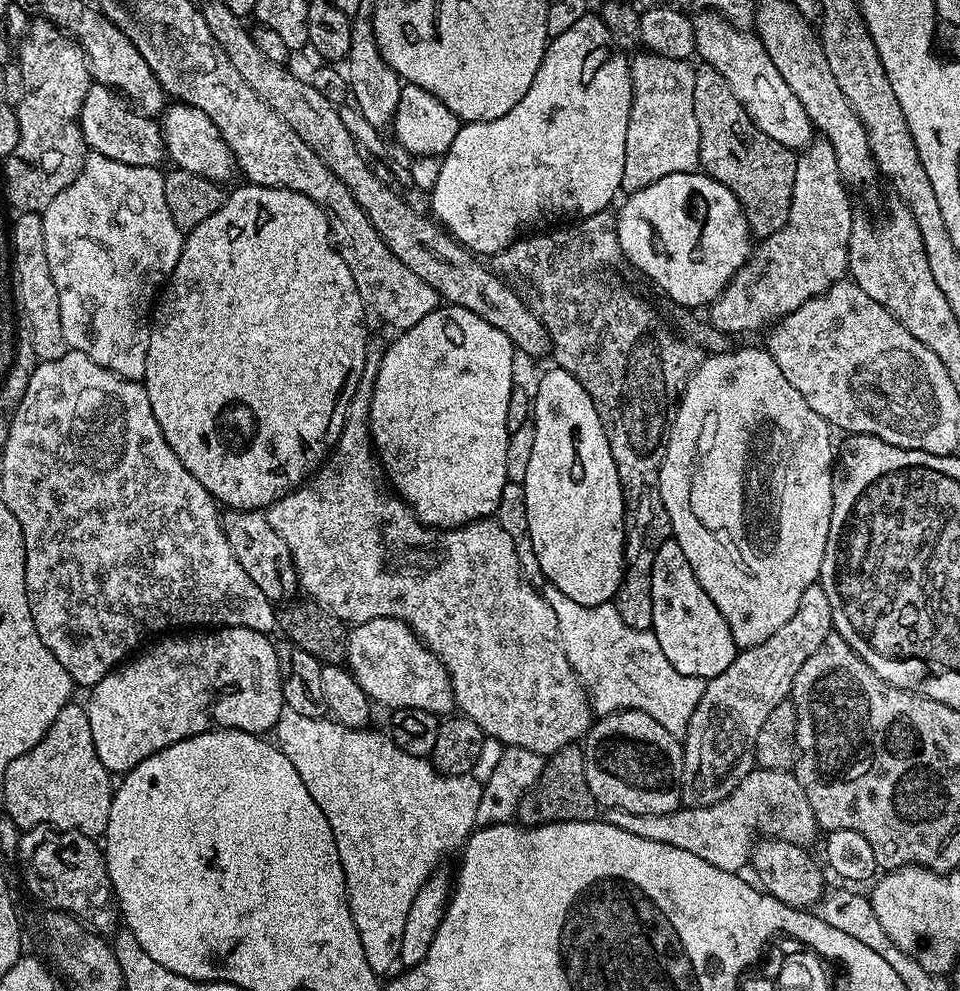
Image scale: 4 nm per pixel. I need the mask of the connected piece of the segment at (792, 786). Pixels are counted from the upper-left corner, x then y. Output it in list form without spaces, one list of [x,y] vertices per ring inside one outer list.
[[[759,766],[753,767],[729,796],[701,808],[681,806],[674,812],[662,814],[610,808],[602,818],[605,823],[618,826],[618,830],[626,830],[626,834],[638,834],[638,838],[650,838],[650,842],[678,846],[678,850],[695,854],[710,862],[710,866],[718,866],[718,870],[735,873],[749,863],[753,843],[759,836],[808,846],[818,833],[814,810],[810,810],[810,802],[806,802],[806,794],[802,794],[802,786],[798,786],[795,775]]]

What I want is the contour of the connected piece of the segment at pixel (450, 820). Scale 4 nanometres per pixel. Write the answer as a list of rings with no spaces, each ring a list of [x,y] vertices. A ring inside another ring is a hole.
[[[285,707],[278,714],[274,729],[274,743],[277,748],[282,750],[282,754],[286,754],[286,758],[290,758],[294,770],[298,770],[298,778],[302,778],[306,790],[310,790],[310,798],[314,798],[314,802],[318,802],[318,810],[322,810],[322,814],[326,814],[326,822],[330,822],[330,830],[334,834],[334,842],[338,846],[338,858],[342,862],[342,870],[344,871],[344,890],[348,894],[348,909],[352,915],[354,926],[358,930],[358,938],[362,942],[366,962],[370,962],[370,966],[377,974],[385,974],[384,972],[388,971],[388,973],[391,973],[393,971],[393,969],[391,970],[392,964],[395,965],[398,961],[402,926],[405,925],[410,904],[413,902],[414,896],[418,894],[418,890],[422,888],[428,877],[435,871],[437,867],[435,864],[440,854],[446,848],[454,847],[453,849],[455,849],[477,827],[475,814],[478,812],[479,799],[482,798],[484,785],[480,780],[476,781],[475,775],[472,774],[443,776],[425,757],[406,754],[405,751],[400,750],[390,736],[383,731],[380,731],[381,733],[368,731],[347,728],[340,725],[338,721],[324,716],[307,717]]]

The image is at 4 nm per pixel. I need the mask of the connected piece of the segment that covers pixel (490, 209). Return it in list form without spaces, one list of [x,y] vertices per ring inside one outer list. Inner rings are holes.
[[[589,14],[578,18],[578,22],[574,22],[574,26],[566,30],[566,34],[558,34],[549,39],[542,62],[538,66],[538,74],[534,74],[534,82],[530,82],[530,90],[526,90],[522,102],[518,102],[514,110],[502,114],[502,118],[465,123],[458,130],[454,142],[450,142],[447,152],[439,161],[440,169],[438,167],[435,169],[434,179],[430,184],[431,215],[451,233],[453,239],[469,251],[475,254],[483,254],[482,252],[495,254],[533,230],[540,230],[557,222],[572,222],[581,216],[605,211],[609,207],[608,203],[615,196],[621,195],[622,166],[626,166],[626,126],[630,122],[631,109],[632,70],[625,49],[620,48],[618,42],[614,42],[610,30],[600,21],[599,15]]]

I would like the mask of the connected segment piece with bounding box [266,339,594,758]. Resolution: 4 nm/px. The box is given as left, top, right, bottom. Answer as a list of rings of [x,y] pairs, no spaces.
[[[369,339],[364,345],[366,362],[362,370],[362,378],[356,387],[354,398],[348,401],[348,413],[344,415],[344,425],[335,448],[328,453],[323,464],[300,485],[285,494],[280,500],[272,503],[267,509],[268,525],[276,530],[286,542],[292,555],[292,565],[296,568],[296,578],[301,589],[305,588],[307,595],[315,600],[323,611],[330,612],[338,619],[355,626],[366,622],[373,616],[394,616],[403,620],[443,662],[448,672],[448,681],[452,683],[452,698],[455,707],[463,715],[470,717],[484,732],[485,737],[501,740],[501,745],[510,747],[525,747],[542,757],[549,757],[562,746],[583,741],[589,728],[594,723],[594,713],[590,701],[582,687],[582,681],[572,671],[570,662],[566,658],[564,649],[558,643],[558,618],[554,618],[554,610],[544,601],[543,595],[531,588],[529,581],[520,570],[518,554],[514,546],[514,538],[502,530],[502,526],[495,518],[474,520],[470,524],[462,524],[459,528],[433,528],[420,523],[412,514],[411,508],[395,495],[390,487],[384,469],[372,447],[372,434],[368,430],[368,407],[372,401],[372,384],[378,374],[378,366],[384,357],[385,341]]]

